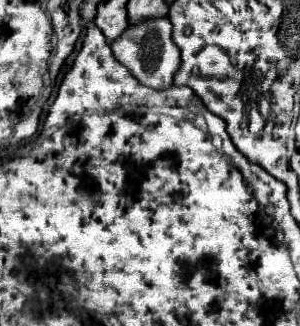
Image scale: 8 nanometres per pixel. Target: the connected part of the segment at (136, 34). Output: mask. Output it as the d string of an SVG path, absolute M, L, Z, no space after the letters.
M168 17L144 19L144 23L128 25L128 29L110 45L116 59L126 65L140 83L154 89L166 89L172 85L172 77L180 65L180 49L172 43L172 23Z

